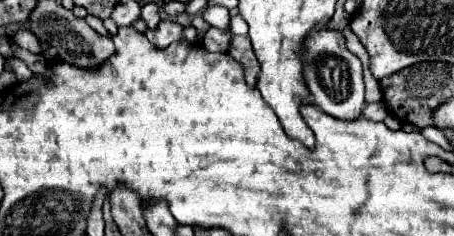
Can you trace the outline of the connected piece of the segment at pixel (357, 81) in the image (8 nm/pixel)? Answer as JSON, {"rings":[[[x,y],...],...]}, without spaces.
{"rings":[[[327,27],[309,31],[299,57],[303,61],[303,81],[313,103],[337,119],[357,119],[365,107],[365,83],[361,61],[347,49],[343,33]]]}

